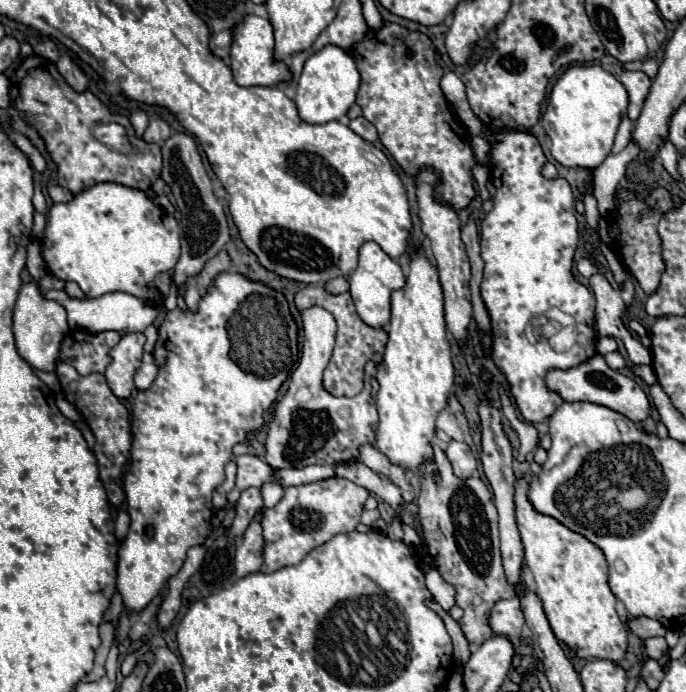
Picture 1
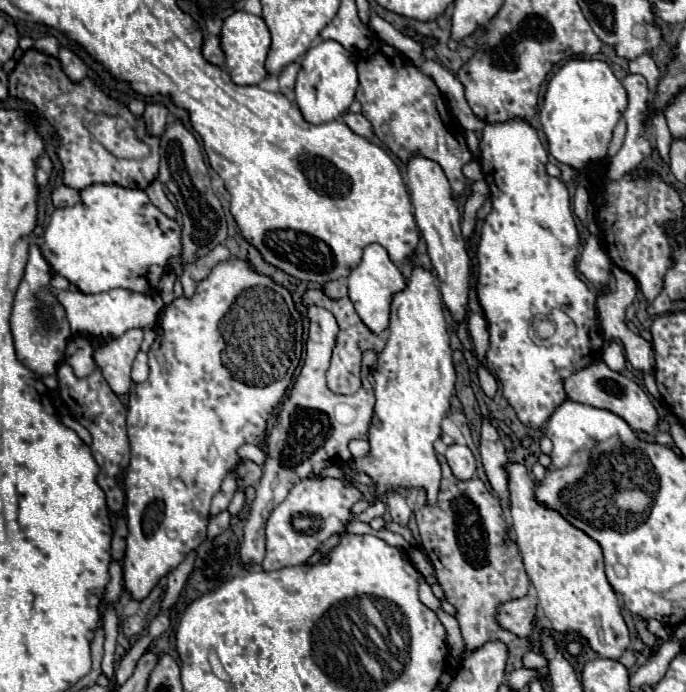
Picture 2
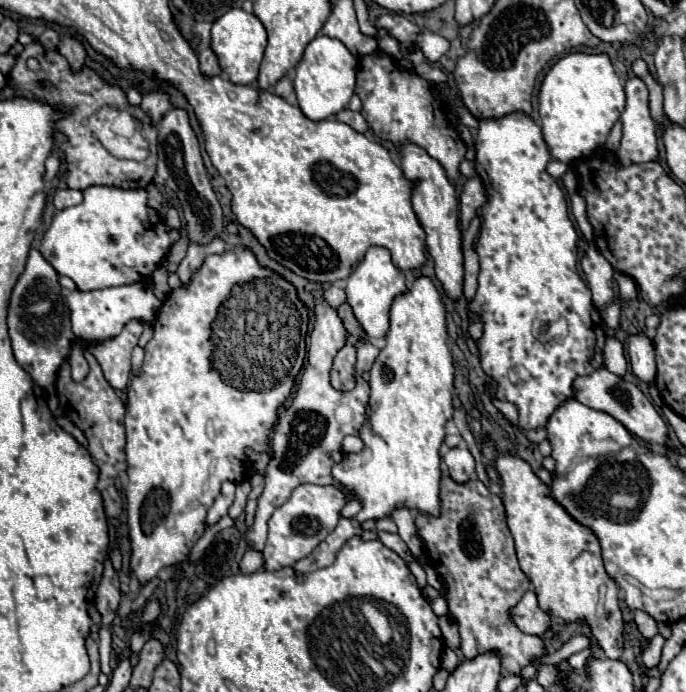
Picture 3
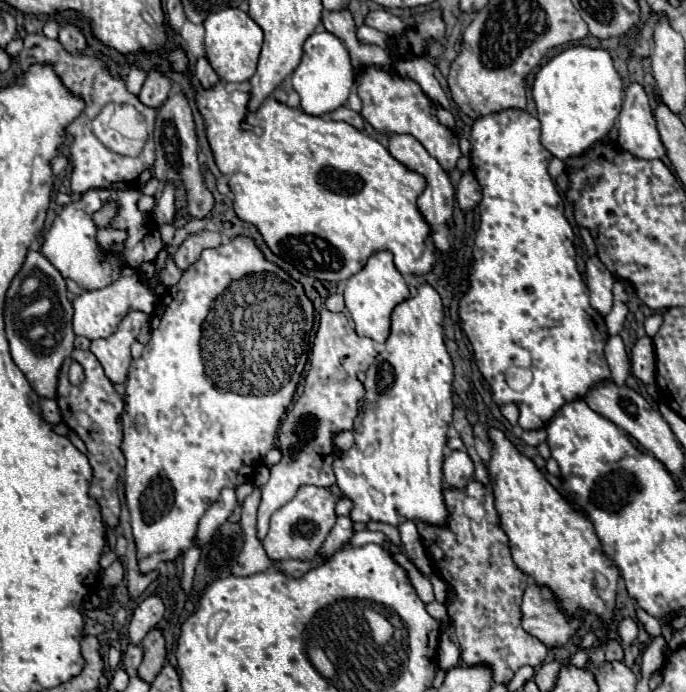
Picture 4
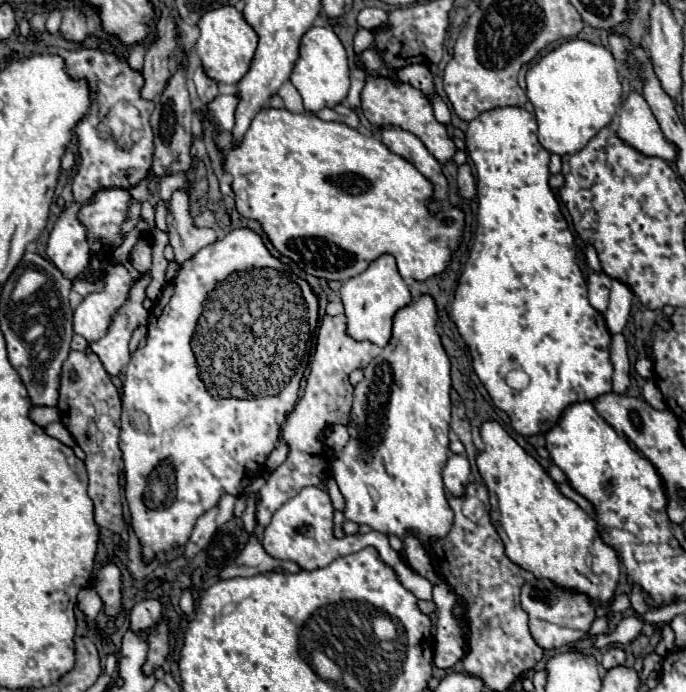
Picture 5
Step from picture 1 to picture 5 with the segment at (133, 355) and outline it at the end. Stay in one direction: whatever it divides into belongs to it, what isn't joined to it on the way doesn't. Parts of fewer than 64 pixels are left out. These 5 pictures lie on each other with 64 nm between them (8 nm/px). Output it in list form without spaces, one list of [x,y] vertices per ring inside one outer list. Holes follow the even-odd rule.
[[[140,274],[128,292],[128,300],[112,316],[106,336],[90,344],[92,352],[102,360],[108,374],[120,374],[126,368],[130,360],[130,336],[138,324],[146,324],[148,320],[148,310],[142,306],[146,300],[148,284],[150,274]]]

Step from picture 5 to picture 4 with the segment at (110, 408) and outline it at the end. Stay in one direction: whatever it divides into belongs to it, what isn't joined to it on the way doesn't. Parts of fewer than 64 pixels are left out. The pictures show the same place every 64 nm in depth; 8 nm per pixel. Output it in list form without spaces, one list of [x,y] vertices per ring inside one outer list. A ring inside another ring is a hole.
[[[74,350],[62,364],[60,378],[58,378],[58,398],[56,398],[62,418],[70,430],[74,430],[80,440],[86,444],[86,456],[92,466],[92,484],[90,484],[90,496],[98,502],[102,520],[108,528],[118,526],[120,516],[120,500],[118,500],[118,476],[124,468],[124,456],[120,452],[120,440],[122,440],[122,424],[120,416],[124,412],[124,400],[114,390],[114,384],[106,378],[102,364],[98,358],[88,350]],[[72,362],[78,362],[84,368],[84,382],[80,386],[72,386],[68,382],[68,368]]]

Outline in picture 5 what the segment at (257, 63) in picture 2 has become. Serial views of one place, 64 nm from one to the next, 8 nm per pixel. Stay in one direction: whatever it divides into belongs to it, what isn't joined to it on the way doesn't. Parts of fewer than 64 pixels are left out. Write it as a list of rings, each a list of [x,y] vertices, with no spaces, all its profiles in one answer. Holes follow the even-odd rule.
[[[220,6],[206,12],[204,16],[200,16],[196,26],[200,30],[200,36],[194,48],[206,76],[216,82],[236,84],[244,76],[244,72],[248,72],[248,64],[252,62],[252,52],[256,50],[256,32],[248,28],[248,22],[234,6]]]

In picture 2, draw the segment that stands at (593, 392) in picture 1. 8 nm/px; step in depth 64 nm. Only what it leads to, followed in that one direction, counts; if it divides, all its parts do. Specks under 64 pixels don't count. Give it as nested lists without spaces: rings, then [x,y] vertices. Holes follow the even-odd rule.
[[[598,360],[596,364],[572,374],[566,380],[566,394],[570,400],[594,406],[594,408],[602,408],[602,410],[610,410],[616,416],[620,416],[634,432],[656,432],[658,430],[658,412],[652,406],[648,394],[632,380],[624,378],[618,372],[612,372],[602,360]]]

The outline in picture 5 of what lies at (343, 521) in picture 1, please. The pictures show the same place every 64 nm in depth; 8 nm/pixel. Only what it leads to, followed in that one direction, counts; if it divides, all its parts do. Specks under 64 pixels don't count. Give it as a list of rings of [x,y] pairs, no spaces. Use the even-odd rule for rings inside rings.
[[[302,488],[292,500],[288,500],[272,516],[270,524],[264,530],[262,546],[264,546],[264,550],[270,556],[280,558],[280,560],[292,560],[302,570],[318,570],[318,568],[324,568],[332,560],[336,560],[340,556],[346,556],[350,552],[358,552],[362,548],[372,546],[378,552],[380,560],[384,564],[388,564],[396,572],[400,584],[406,590],[410,590],[420,600],[432,600],[432,584],[428,584],[428,580],[424,580],[420,574],[412,572],[412,568],[408,564],[404,564],[404,560],[400,558],[400,554],[390,548],[389,538],[374,530],[367,534],[353,534],[353,538],[352,536],[336,538],[334,536],[332,514],[334,514],[334,508],[332,508],[332,502],[330,502],[330,496],[326,494],[326,490],[322,490],[322,488]]]

